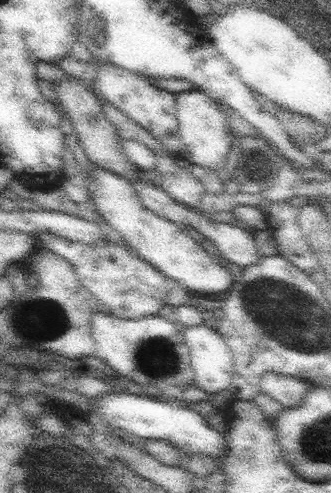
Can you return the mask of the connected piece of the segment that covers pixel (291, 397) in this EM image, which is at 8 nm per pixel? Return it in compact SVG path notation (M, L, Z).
M274 372L264 374L260 378L260 392L268 394L276 402L280 402L284 406L284 410L290 410L290 408L296 408L298 404L302 404L304 396L312 388L314 386L302 378L292 378L292 376L274 374Z

